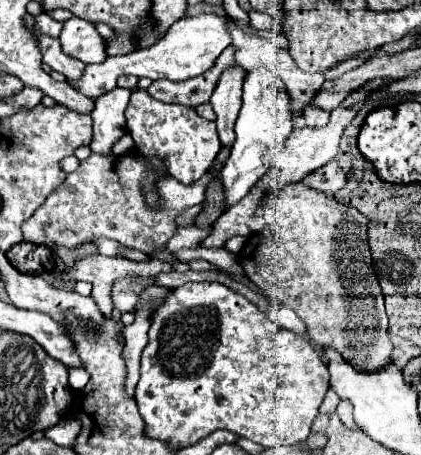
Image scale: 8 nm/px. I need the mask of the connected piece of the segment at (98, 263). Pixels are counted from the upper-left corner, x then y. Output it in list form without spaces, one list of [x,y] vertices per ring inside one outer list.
[[[92,254],[92,256],[86,256],[86,258],[80,258],[78,262],[74,262],[74,266],[66,272],[62,272],[60,276],[54,276],[54,280],[62,280],[62,282],[90,282],[94,286],[91,297],[96,300],[96,304],[102,314],[110,316],[112,314],[112,302],[110,302],[110,290],[112,290],[112,284],[118,280],[118,278],[126,278],[130,274],[134,276],[142,276],[142,278],[150,278],[154,274],[162,274],[162,272],[172,272],[172,264],[170,262],[162,262],[160,258],[150,258],[150,260],[142,260],[142,262],[132,262],[132,260],[126,260],[126,258],[118,258],[118,256],[102,256],[102,254]]]

